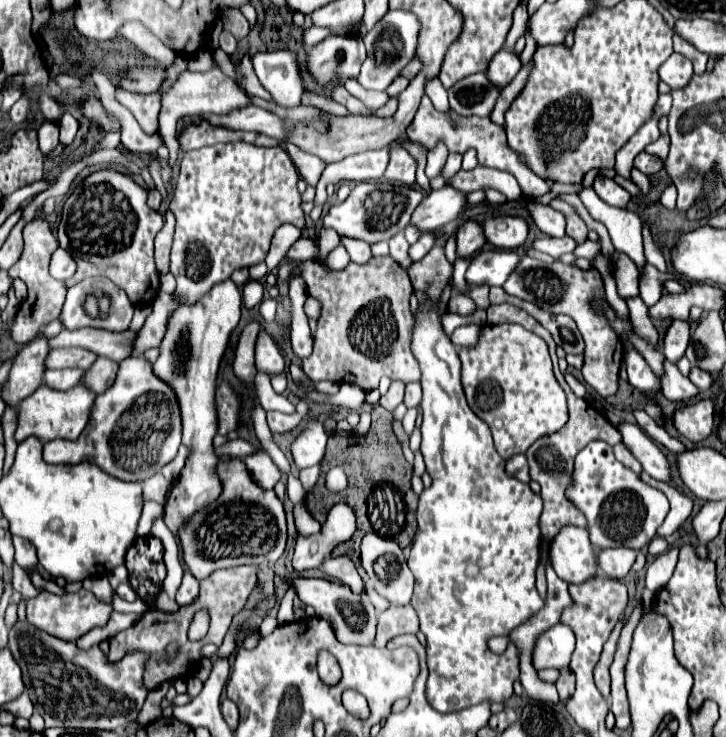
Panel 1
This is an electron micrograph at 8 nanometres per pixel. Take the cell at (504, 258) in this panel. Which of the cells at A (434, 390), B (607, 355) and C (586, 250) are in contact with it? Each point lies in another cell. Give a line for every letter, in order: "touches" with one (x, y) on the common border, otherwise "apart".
A: apart
B: touches (514, 270)
C: apart

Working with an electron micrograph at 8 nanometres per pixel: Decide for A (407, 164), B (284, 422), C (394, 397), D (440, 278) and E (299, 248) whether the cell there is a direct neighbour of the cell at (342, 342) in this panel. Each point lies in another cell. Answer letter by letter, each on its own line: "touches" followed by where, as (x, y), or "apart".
A: apart
B: apart
C: touches (399, 382)
D: touches (410, 280)
E: touches (299, 261)

